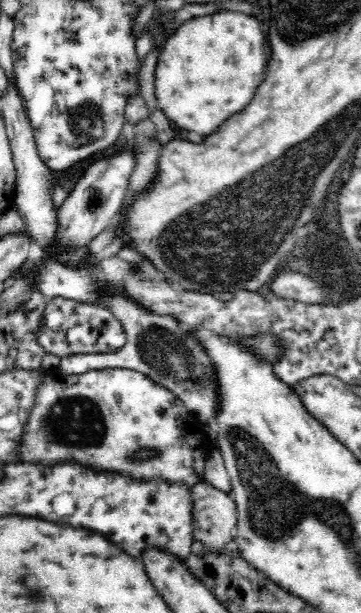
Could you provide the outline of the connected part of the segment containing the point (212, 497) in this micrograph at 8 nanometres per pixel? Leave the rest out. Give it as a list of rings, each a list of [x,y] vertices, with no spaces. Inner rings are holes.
[[[201,480],[192,488],[194,540],[221,552],[233,540],[235,504],[231,494]]]

